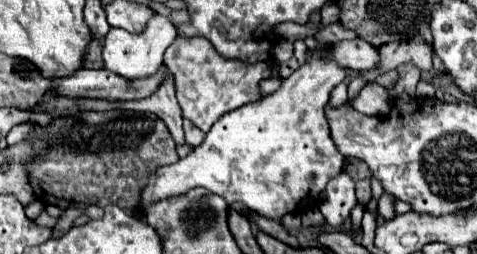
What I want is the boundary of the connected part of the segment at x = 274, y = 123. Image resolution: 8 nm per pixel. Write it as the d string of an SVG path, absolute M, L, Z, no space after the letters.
M314 37L304 42L312 53L310 61L284 79L276 93L222 115L206 133L202 145L178 163L160 167L148 179L138 205L140 219L144 219L152 203L182 195L194 187L206 187L228 203L240 201L268 219L280 219L304 203L312 203L324 191L326 183L344 169L346 161L330 139L330 127L324 117L330 91L344 81L346 71L332 59L332 45L318 43Z

